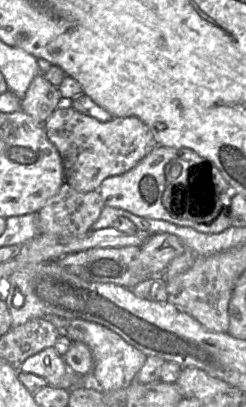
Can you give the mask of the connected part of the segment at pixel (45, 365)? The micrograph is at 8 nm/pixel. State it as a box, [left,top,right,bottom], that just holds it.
[20,347,83,390]

